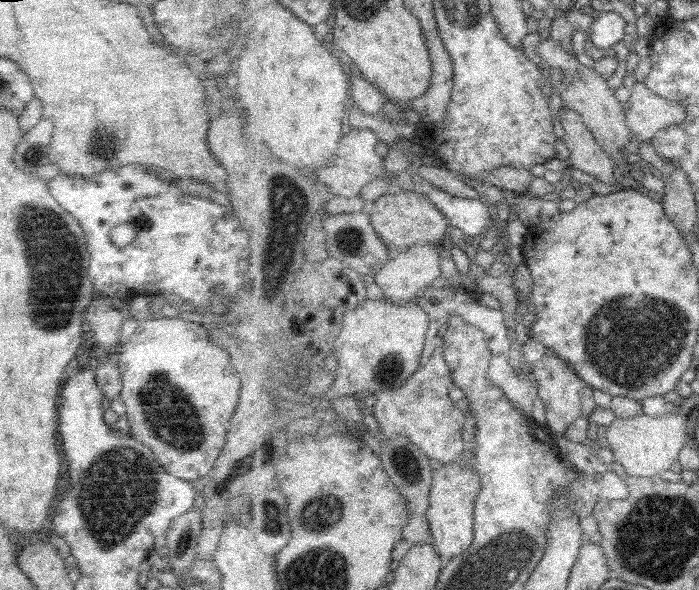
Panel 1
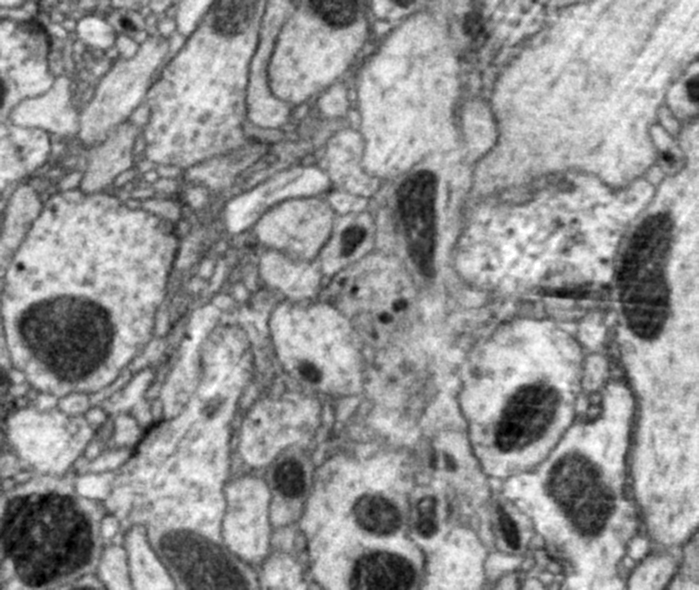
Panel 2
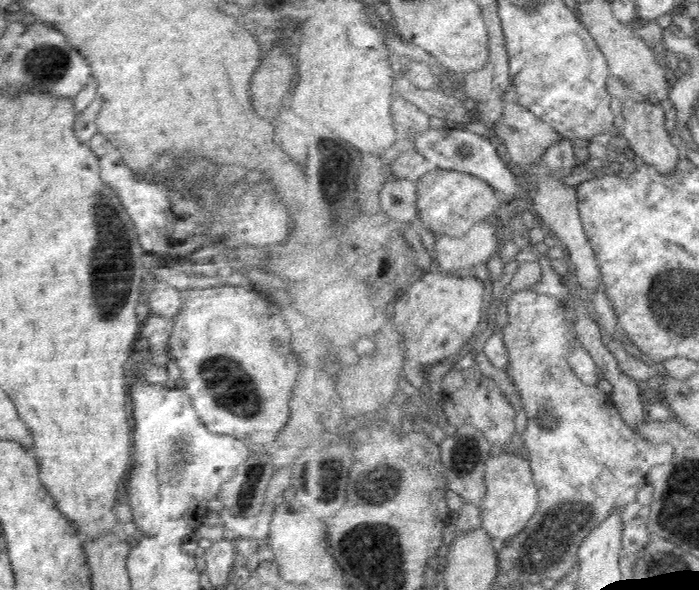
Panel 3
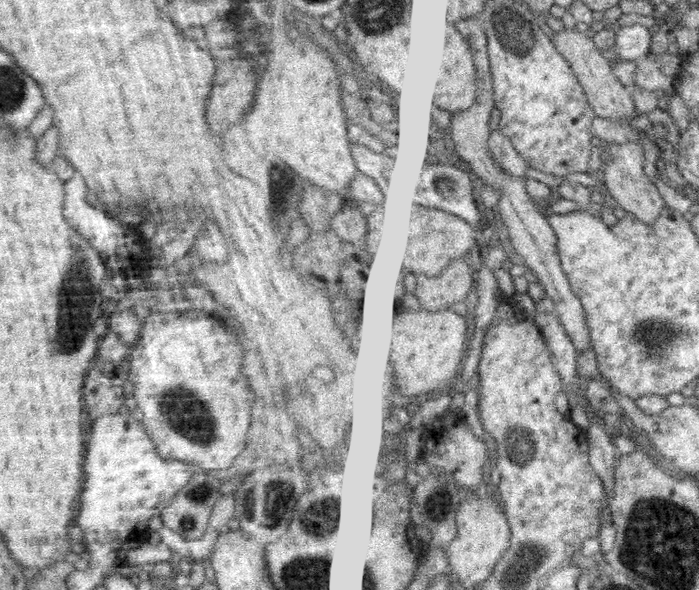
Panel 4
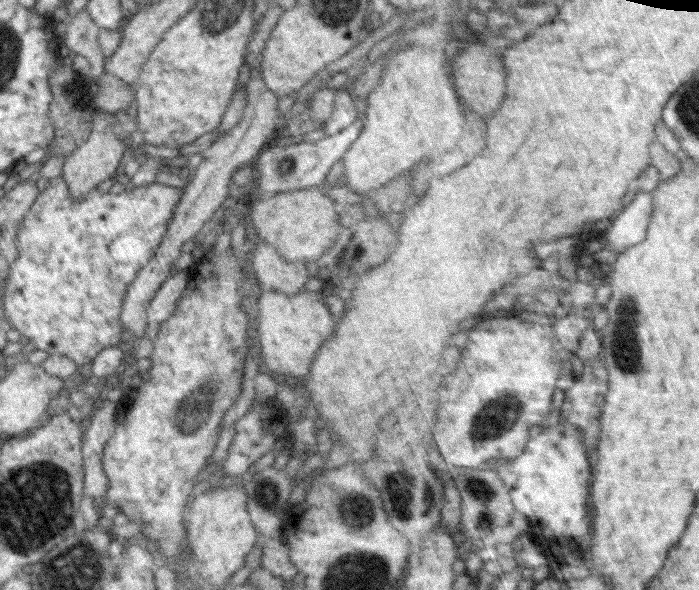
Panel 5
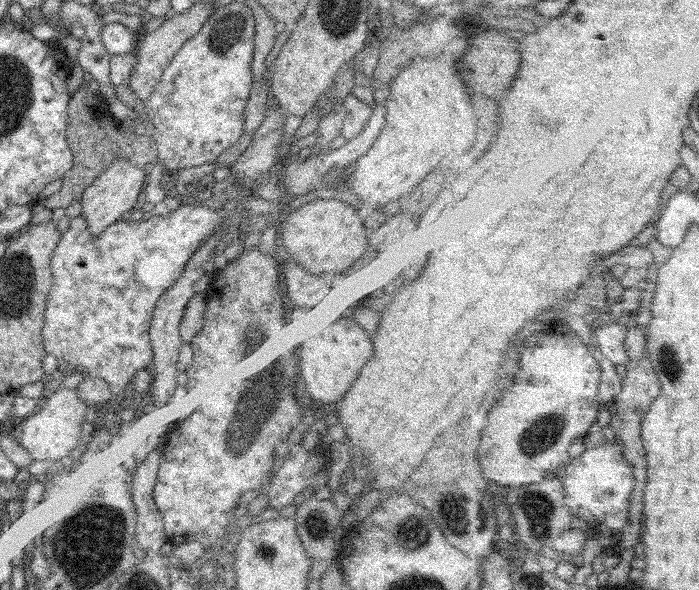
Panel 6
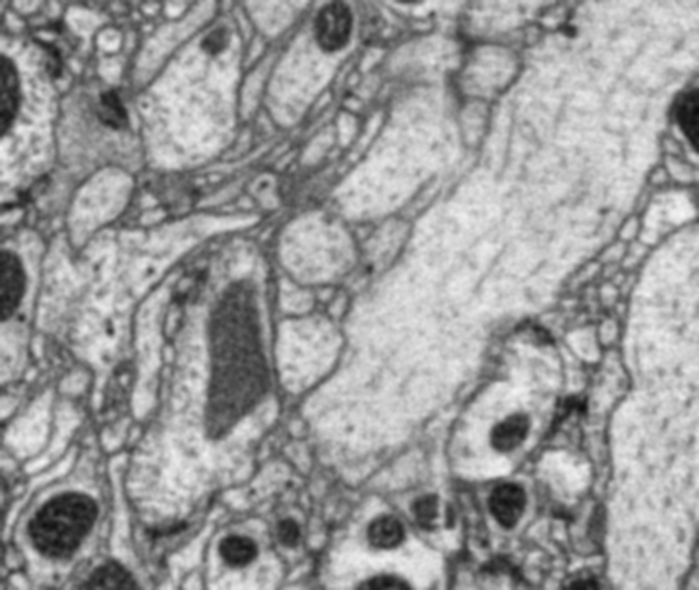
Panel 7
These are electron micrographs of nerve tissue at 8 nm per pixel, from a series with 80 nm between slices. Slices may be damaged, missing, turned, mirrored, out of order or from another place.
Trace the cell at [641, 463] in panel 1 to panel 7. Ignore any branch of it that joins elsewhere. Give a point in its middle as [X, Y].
[26, 436]

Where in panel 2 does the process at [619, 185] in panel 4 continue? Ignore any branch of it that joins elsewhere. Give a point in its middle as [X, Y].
[115, 156]

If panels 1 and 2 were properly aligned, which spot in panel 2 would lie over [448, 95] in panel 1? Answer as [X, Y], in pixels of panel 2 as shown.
[250, 95]

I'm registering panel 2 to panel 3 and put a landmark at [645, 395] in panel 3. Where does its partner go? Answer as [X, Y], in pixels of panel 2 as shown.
[109, 427]

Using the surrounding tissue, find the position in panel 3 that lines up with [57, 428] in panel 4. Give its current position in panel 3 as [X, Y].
[107, 407]

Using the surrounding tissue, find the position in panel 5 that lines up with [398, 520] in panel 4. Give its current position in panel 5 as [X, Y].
[307, 502]

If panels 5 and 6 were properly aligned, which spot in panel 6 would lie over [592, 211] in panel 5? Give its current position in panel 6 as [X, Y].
[626, 217]

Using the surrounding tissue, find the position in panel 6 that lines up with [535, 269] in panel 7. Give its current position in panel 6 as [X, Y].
[560, 273]

